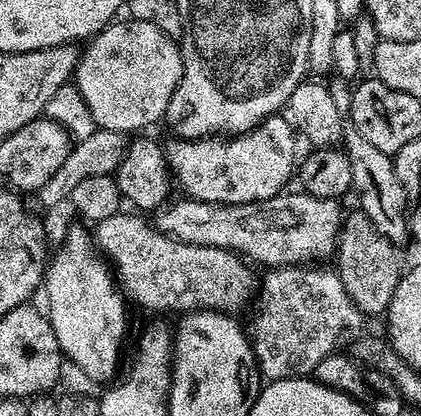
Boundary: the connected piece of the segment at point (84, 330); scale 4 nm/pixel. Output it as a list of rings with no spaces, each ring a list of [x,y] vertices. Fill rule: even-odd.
[[[80,225],[73,227],[64,236],[59,251],[52,258],[50,255],[42,277],[41,290],[47,293],[46,309],[49,311],[51,327],[66,361],[70,365],[72,362],[93,381],[107,384],[116,377],[114,374],[119,370],[123,341],[127,338],[129,302],[112,277],[112,267],[97,256],[97,247],[88,227]]]

